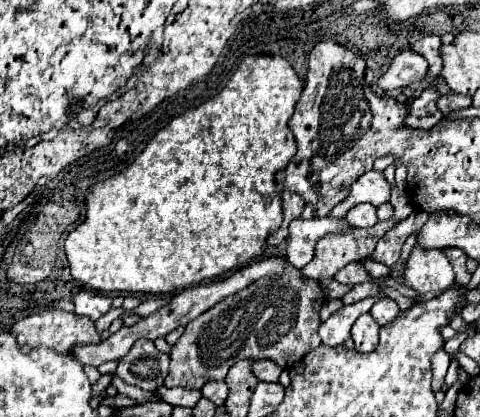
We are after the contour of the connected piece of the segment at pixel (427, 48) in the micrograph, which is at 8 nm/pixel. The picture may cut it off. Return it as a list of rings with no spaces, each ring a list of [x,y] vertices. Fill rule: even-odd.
[[[424,36],[416,44],[412,44],[412,50],[422,54],[430,64],[430,76],[438,76],[442,70],[442,58],[440,58],[440,36]]]

